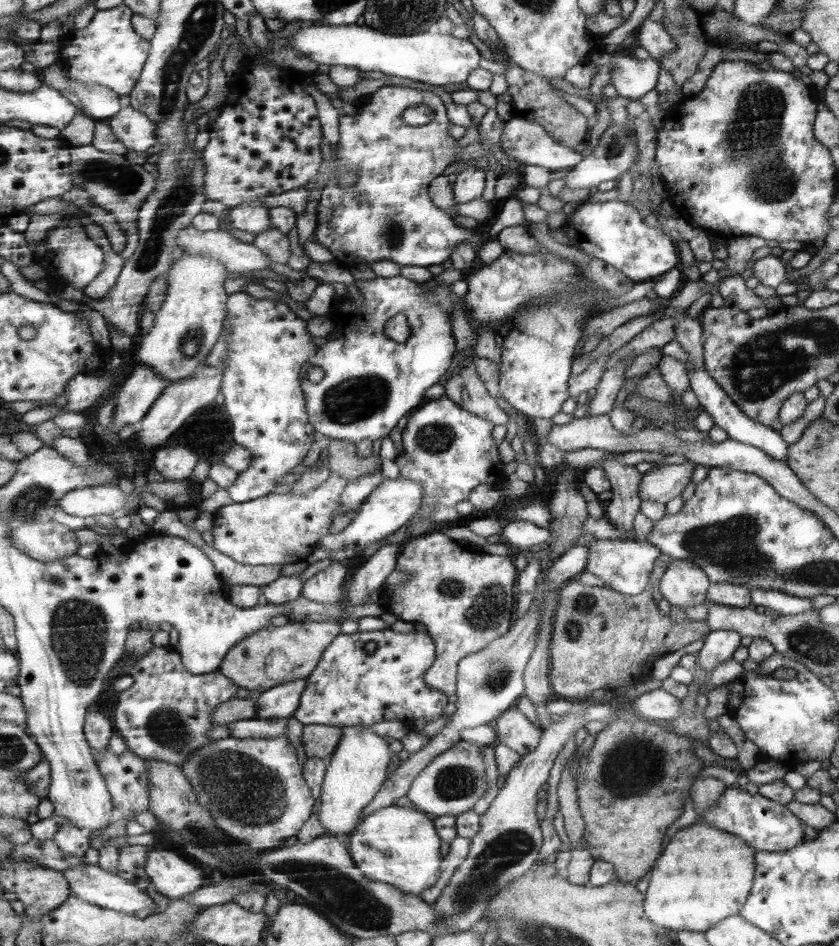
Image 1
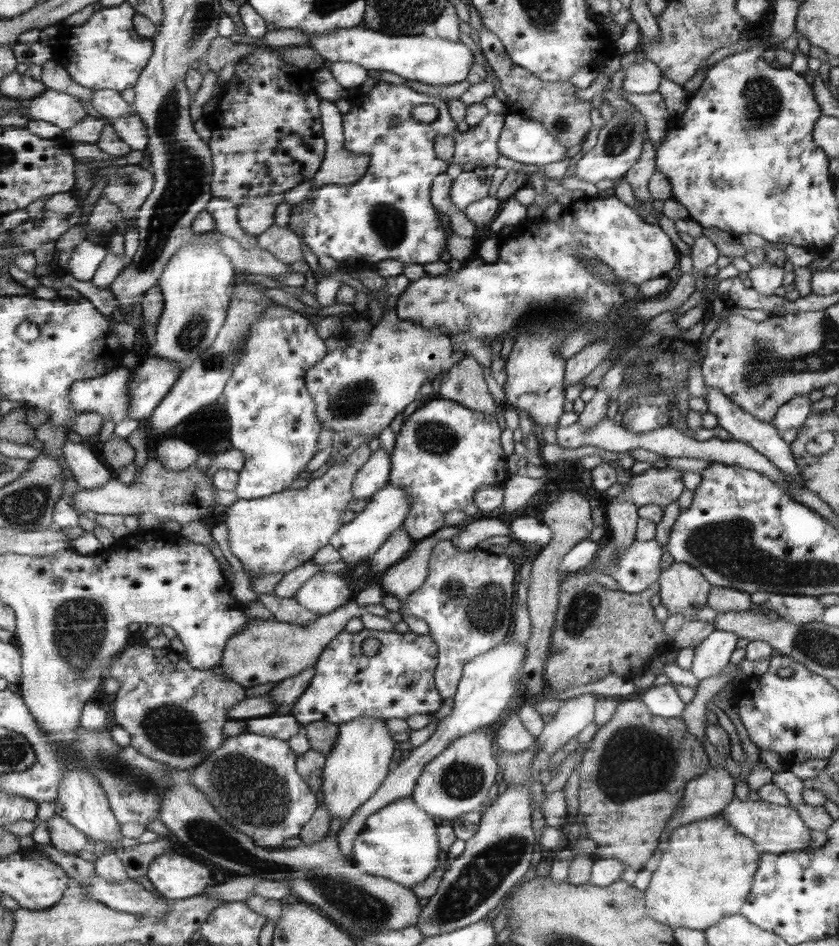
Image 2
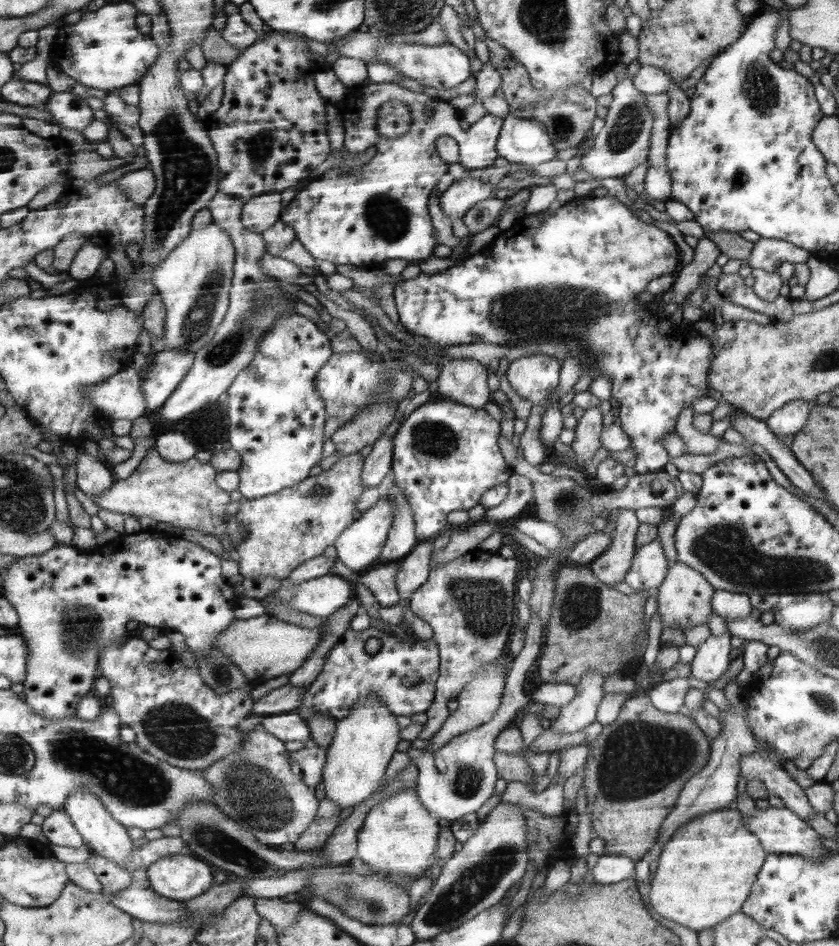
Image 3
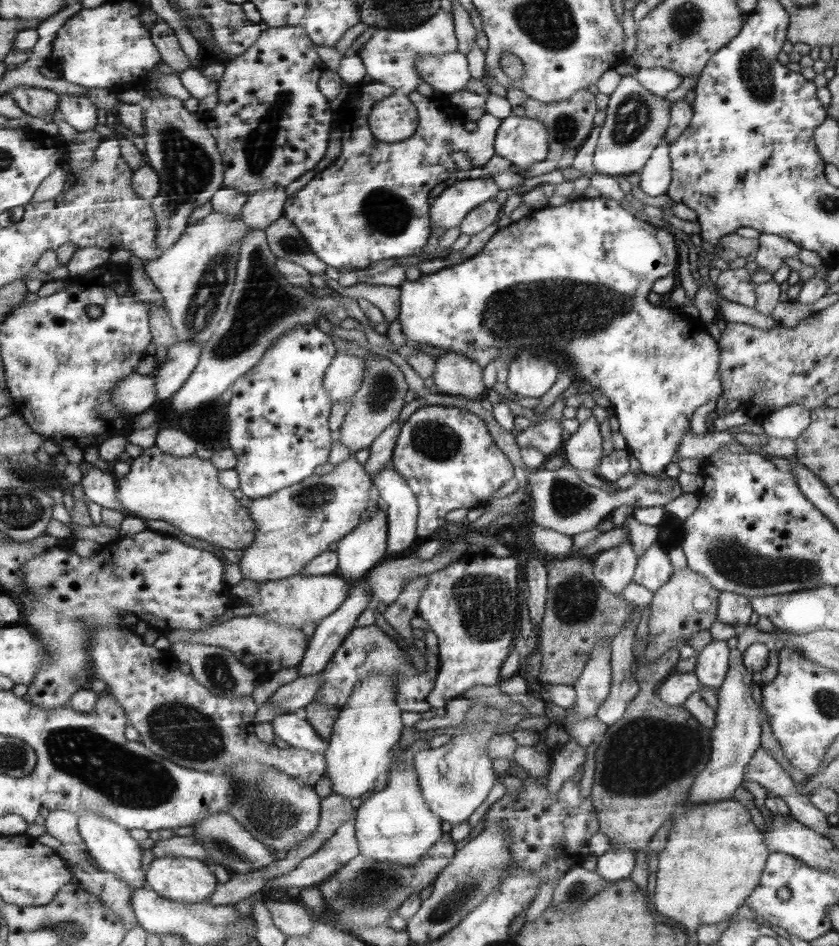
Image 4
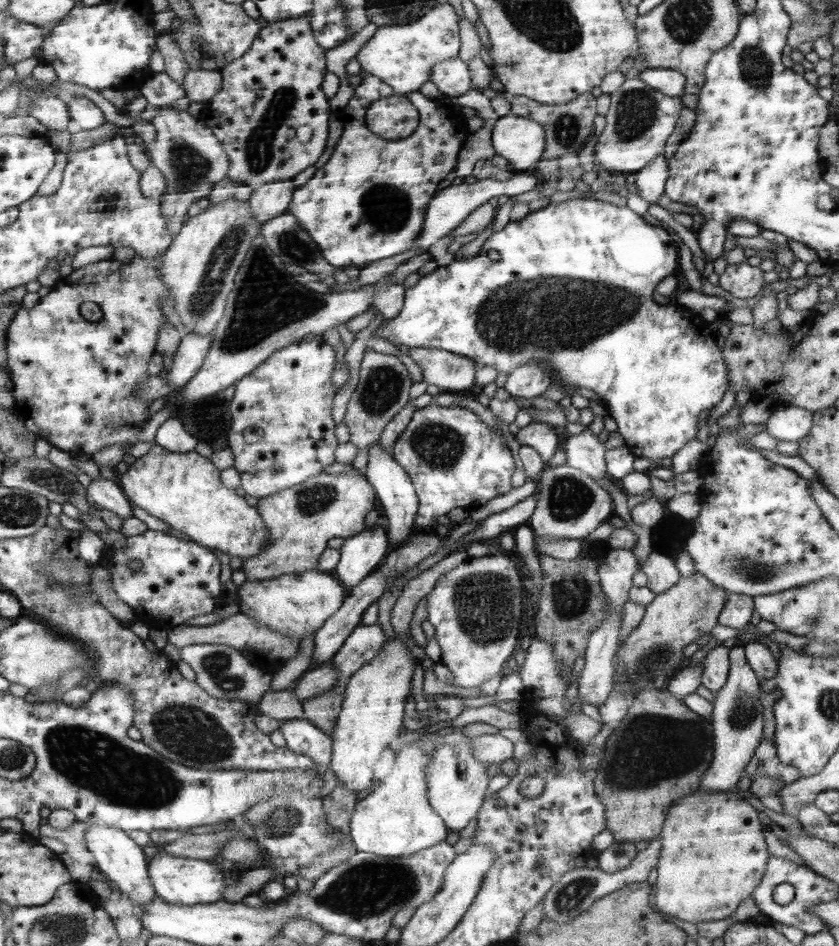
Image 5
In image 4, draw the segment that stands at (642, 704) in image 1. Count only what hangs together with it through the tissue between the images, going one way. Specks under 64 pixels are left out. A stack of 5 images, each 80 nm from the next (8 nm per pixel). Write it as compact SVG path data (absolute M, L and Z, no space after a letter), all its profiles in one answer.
M694 671L673 672L658 687L656 694L664 704L683 706L694 693L700 692L700 682Z

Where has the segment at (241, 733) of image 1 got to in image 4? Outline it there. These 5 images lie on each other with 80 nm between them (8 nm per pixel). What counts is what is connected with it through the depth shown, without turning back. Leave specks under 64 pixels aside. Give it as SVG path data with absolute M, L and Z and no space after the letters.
M302 712L282 715L270 722L273 724L276 736L288 742L290 747L326 754L329 742L319 735L317 729L305 719Z

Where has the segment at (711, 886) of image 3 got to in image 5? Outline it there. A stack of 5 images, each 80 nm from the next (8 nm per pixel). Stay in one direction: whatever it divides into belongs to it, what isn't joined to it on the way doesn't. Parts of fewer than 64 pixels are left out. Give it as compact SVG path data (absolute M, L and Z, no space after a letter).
M698 789L692 795L683 796L669 808L662 827L660 840L662 852L655 866L658 878L653 884L656 908L666 916L674 916L686 922L712 922L733 915L736 908L756 890L764 878L766 864L769 864L768 850L764 842L762 824L756 808L737 791L703 791Z

